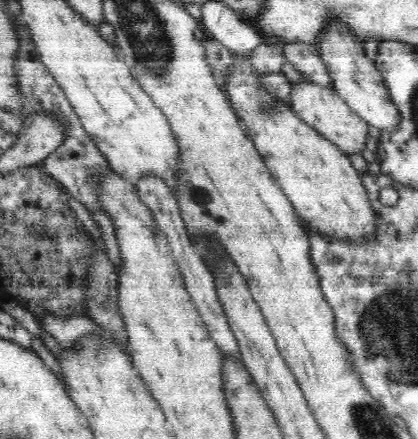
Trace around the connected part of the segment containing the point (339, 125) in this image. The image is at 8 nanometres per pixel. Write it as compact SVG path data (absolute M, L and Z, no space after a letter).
M304 78L302 83L293 85L292 109L304 122L347 155L360 154L366 148L368 123L362 120L333 89L322 87Z

